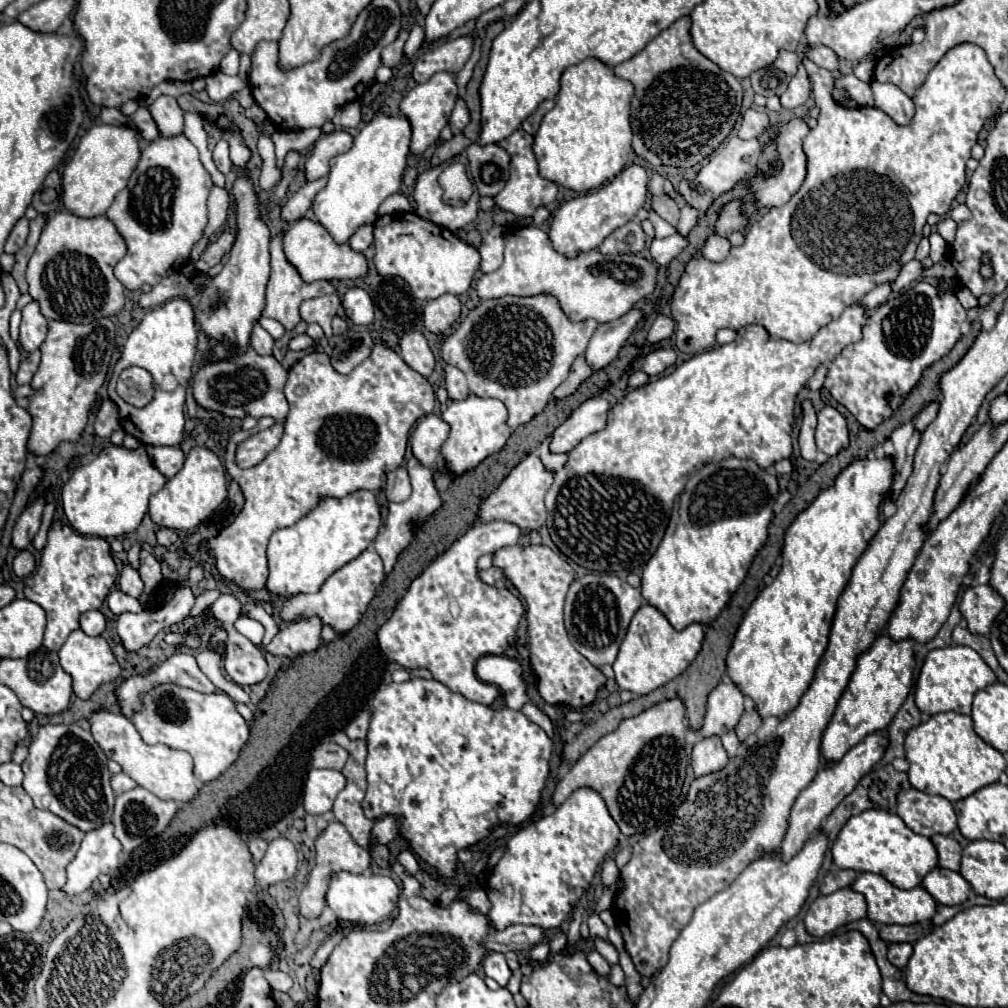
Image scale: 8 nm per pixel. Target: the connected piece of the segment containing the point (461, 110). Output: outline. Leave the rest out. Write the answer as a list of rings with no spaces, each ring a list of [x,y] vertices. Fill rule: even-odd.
[[[459,99],[459,101],[455,103],[453,113],[451,113],[449,127],[451,127],[453,135],[459,135],[459,133],[461,133],[461,131],[463,131],[467,125],[469,125],[469,109],[467,109],[465,101],[463,101],[463,99]]]

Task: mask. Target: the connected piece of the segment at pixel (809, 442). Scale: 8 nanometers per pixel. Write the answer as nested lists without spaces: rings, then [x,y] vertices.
[[[805,401],[801,431],[799,431],[799,449],[801,449],[801,457],[807,461],[815,461],[815,457],[819,453],[819,449],[815,445],[815,425],[817,425],[817,417],[815,417],[813,405],[809,401]]]

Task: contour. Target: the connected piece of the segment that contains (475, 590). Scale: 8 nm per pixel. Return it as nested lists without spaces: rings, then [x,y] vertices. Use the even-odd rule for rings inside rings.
[[[491,521],[491,523],[475,523],[463,537],[459,537],[443,555],[439,555],[409,587],[407,595],[397,603],[393,615],[387,619],[385,625],[377,631],[379,645],[389,661],[399,663],[405,669],[417,669],[425,667],[433,673],[433,679],[449,685],[449,689],[465,695],[471,701],[491,705],[499,689],[497,685],[485,683],[475,675],[475,663],[479,657],[485,655],[501,655],[507,647],[515,643],[517,625],[525,613],[523,603],[511,595],[507,589],[497,589],[491,585],[485,585],[479,579],[477,571],[477,557],[495,553],[501,547],[515,545],[521,537],[521,529],[515,523],[509,521]]]

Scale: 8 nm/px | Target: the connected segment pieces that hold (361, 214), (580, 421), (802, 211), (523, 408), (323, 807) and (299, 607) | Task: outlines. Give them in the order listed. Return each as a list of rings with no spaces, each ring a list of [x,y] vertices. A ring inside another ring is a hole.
[[[377,113],[353,141],[347,153],[333,157],[329,181],[317,193],[313,211],[319,223],[331,233],[337,243],[347,243],[357,227],[377,217],[379,205],[393,193],[399,193],[403,171],[407,165],[411,141],[411,123],[407,117]]]
[[[603,397],[587,399],[579,409],[571,413],[571,417],[565,419],[563,425],[559,425],[553,433],[551,451],[555,453],[569,453],[581,439],[587,435],[605,429],[609,419],[611,403]]]
[[[959,43],[959,45],[951,47],[941,57],[941,61],[929,71],[925,83],[913,95],[915,115],[907,125],[897,125],[887,113],[883,113],[877,107],[843,107],[843,105],[839,105],[831,95],[831,77],[829,77],[831,73],[827,69],[817,67],[809,59],[803,59],[803,65],[805,65],[805,69],[807,69],[807,73],[811,77],[813,99],[815,99],[815,105],[819,107],[817,127],[811,129],[809,135],[803,139],[803,151],[807,155],[807,177],[805,177],[801,189],[789,199],[787,205],[783,205],[781,209],[769,209],[757,223],[751,223],[747,227],[745,243],[739,245],[739,247],[731,247],[731,253],[729,253],[727,259],[715,263],[715,261],[709,261],[709,259],[699,255],[699,257],[693,257],[687,263],[687,267],[685,267],[681,279],[679,279],[679,285],[675,287],[673,299],[671,299],[671,317],[675,319],[677,349],[683,351],[683,353],[693,355],[693,353],[701,353],[705,349],[711,349],[717,343],[715,335],[717,335],[719,329],[727,327],[727,329],[739,331],[745,325],[761,325],[769,333],[769,337],[775,339],[775,341],[785,339],[785,341],[791,341],[791,343],[803,343],[803,341],[811,339],[821,327],[825,327],[827,323],[837,319],[843,313],[843,309],[859,303],[861,297],[867,295],[871,289],[875,289],[881,283],[893,281],[899,275],[901,267],[915,257],[915,249],[917,249],[917,245],[919,245],[919,241],[923,237],[923,225],[927,223],[927,215],[931,215],[931,213],[947,215],[947,211],[951,209],[953,199],[967,185],[965,163],[971,157],[971,147],[977,143],[977,135],[979,135],[985,119],[997,115],[997,111],[999,111],[999,107],[1001,107],[1001,103],[1003,103],[1003,99],[1007,95],[1007,89],[999,81],[999,77],[995,75],[995,69],[987,59],[985,49],[981,49],[975,43]]]
[[[549,293],[517,297],[503,295],[499,299],[479,301],[459,323],[459,327],[443,341],[441,357],[445,363],[461,369],[469,381],[469,389],[479,397],[495,397],[505,403],[509,411],[507,425],[517,429],[519,425],[529,423],[537,413],[541,413],[551,397],[551,393],[567,379],[571,363],[585,353],[591,335],[597,329],[597,321],[579,321],[573,323],[561,309],[557,297]]]
[[[311,769],[303,789],[303,807],[309,815],[323,815],[333,807],[337,793],[345,787],[345,777],[333,769]]]
[[[365,549],[357,559],[349,561],[339,571],[335,571],[315,595],[299,593],[299,595],[287,597],[279,617],[281,617],[281,621],[287,621],[287,623],[291,623],[295,619],[319,617],[323,625],[329,625],[333,631],[343,635],[361,621],[361,615],[367,611],[371,599],[379,593],[383,581],[385,581],[385,573],[383,573],[381,557],[377,557],[377,553],[373,549]]]

